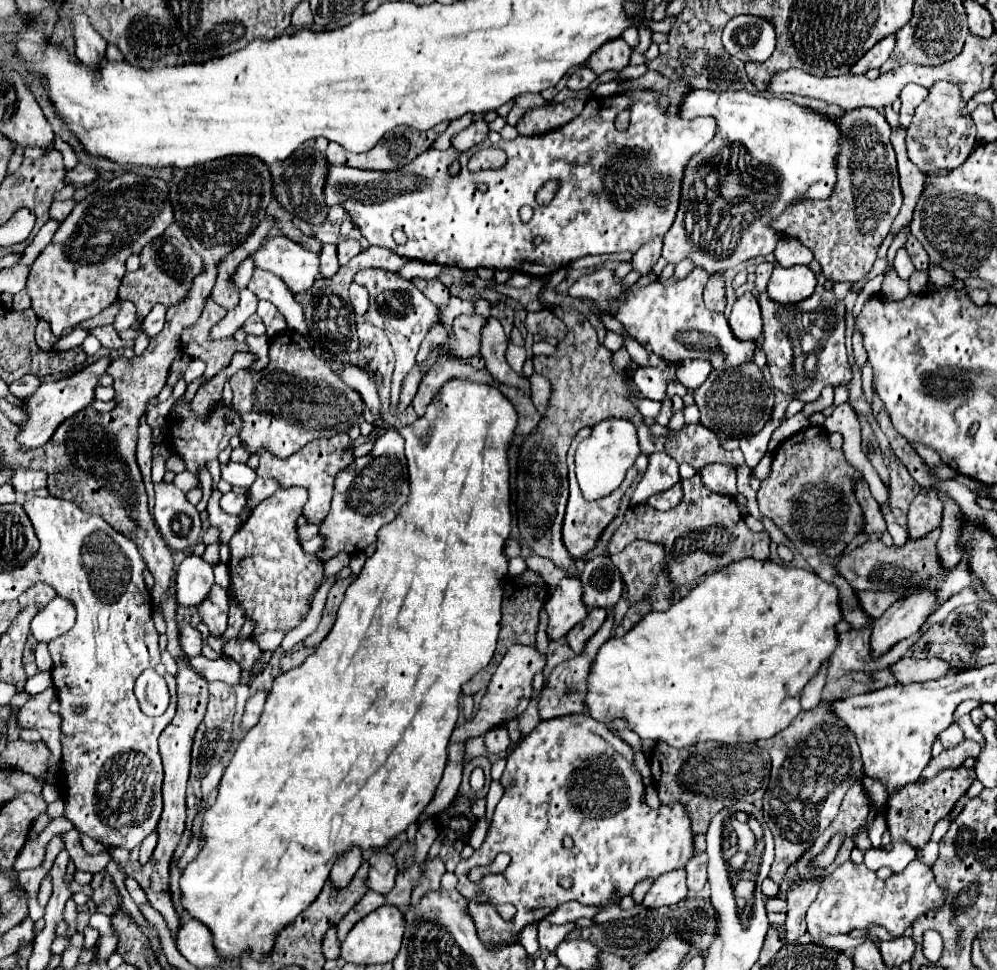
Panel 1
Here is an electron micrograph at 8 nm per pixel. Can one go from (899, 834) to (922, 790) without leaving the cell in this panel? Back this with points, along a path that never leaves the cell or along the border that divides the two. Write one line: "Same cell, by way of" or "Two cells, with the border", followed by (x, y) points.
Same cell, by way of (908, 811)

